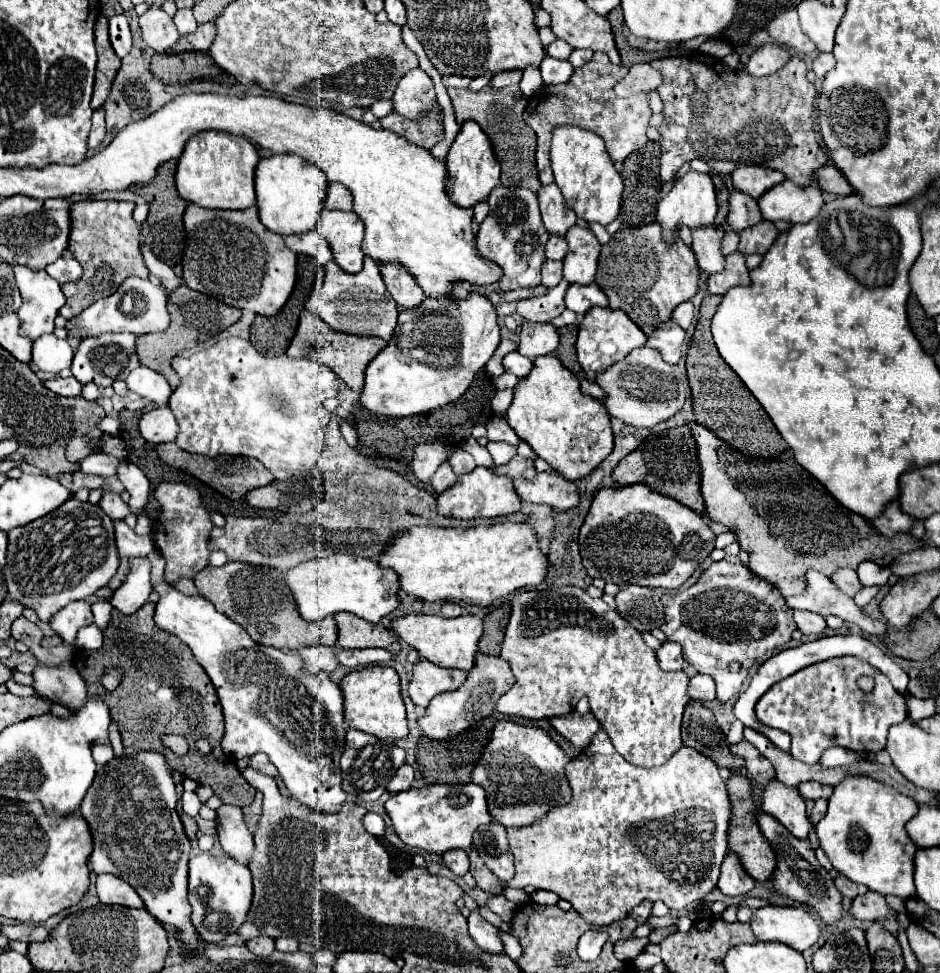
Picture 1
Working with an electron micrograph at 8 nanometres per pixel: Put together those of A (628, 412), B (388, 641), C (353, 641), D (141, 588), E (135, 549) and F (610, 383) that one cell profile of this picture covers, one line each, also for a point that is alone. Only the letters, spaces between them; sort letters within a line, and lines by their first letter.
A F
B C
D
E

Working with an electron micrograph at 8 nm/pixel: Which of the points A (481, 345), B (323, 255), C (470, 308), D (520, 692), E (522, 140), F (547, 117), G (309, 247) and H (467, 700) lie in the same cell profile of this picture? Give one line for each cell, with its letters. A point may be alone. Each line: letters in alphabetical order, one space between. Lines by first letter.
A C
B G
D
E
F
H

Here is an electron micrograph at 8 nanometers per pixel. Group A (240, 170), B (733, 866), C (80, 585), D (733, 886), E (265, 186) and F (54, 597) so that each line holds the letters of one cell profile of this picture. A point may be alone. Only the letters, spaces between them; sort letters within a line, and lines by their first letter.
A
B D
C F
E

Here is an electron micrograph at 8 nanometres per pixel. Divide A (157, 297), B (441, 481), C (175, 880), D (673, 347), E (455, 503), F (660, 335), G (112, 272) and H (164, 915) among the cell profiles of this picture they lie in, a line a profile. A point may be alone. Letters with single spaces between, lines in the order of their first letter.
A
B
C H
D F
E
G

